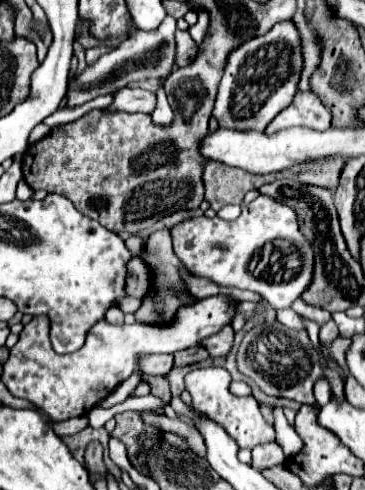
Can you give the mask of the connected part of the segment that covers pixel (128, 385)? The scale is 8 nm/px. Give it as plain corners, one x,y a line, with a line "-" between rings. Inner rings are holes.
133,372
125,382
121,382
121,384
119,384
119,386
117,386
105,400
101,400
97,406
111,408
111,406
115,406
115,404
127,400
127,398
131,396
131,392
135,390
135,386
139,384
139,380
141,380
141,372

